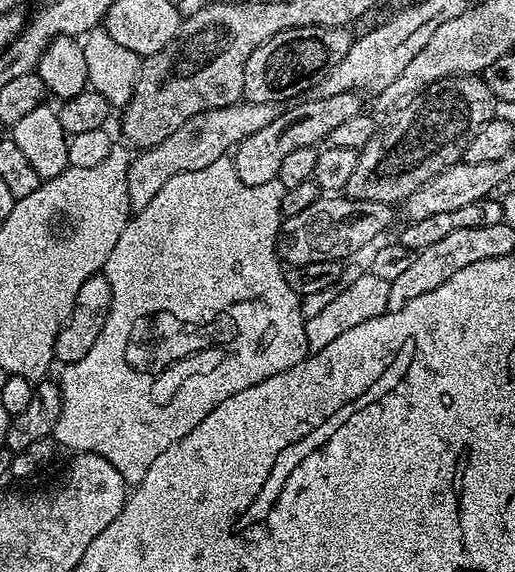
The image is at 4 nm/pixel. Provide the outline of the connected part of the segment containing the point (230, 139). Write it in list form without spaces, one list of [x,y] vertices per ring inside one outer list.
[[[241,100],[232,106],[207,110],[194,116],[178,132],[166,136],[162,144],[152,146],[149,150],[141,150],[135,155],[128,169],[128,195],[132,210],[146,208],[158,188],[170,180],[170,176],[178,176],[182,172],[198,172],[198,168],[206,168],[206,164],[214,164],[214,160],[225,157],[246,136],[254,136],[270,120],[274,120],[286,109],[284,102],[249,102]]]

